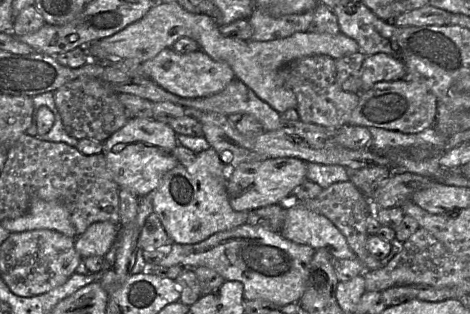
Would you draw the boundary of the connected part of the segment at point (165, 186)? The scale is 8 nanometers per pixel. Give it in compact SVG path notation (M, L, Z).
M209 148L196 154L195 161L188 167L178 164L162 179L160 185L153 192L153 210L159 217L167 235L173 243L195 244L211 235L247 223L248 212L234 211L228 199L227 183L235 167L226 166L219 158L217 152Z

